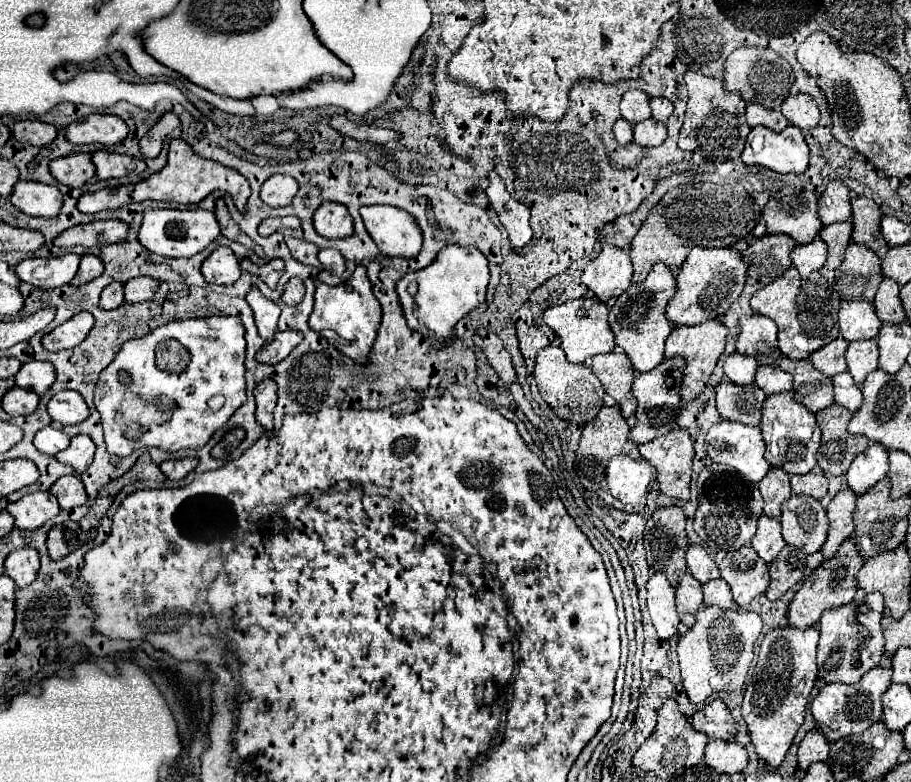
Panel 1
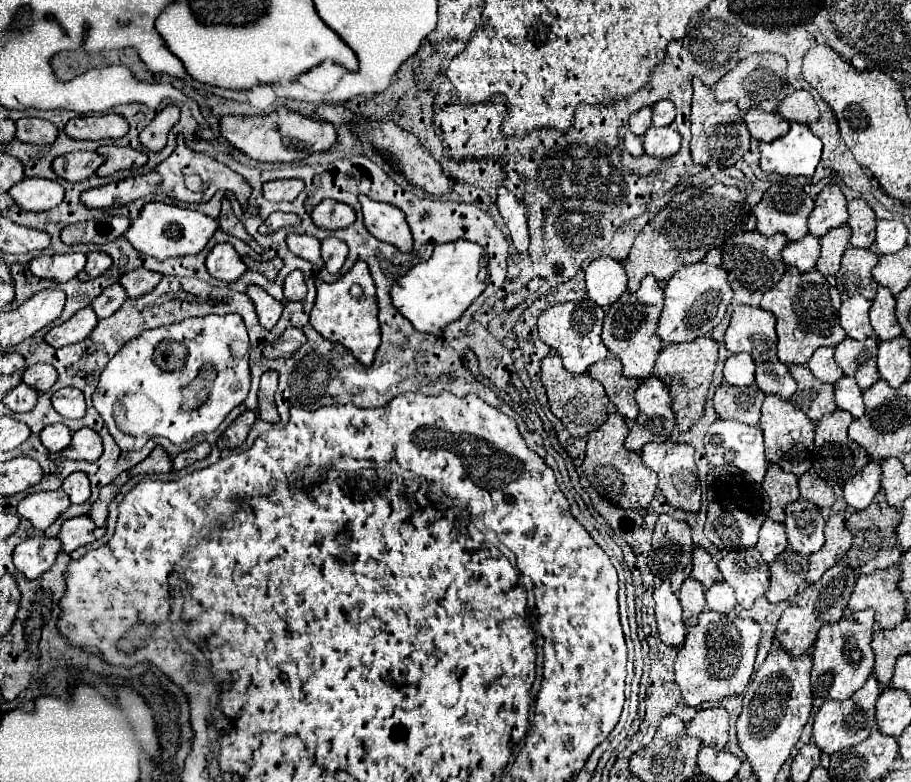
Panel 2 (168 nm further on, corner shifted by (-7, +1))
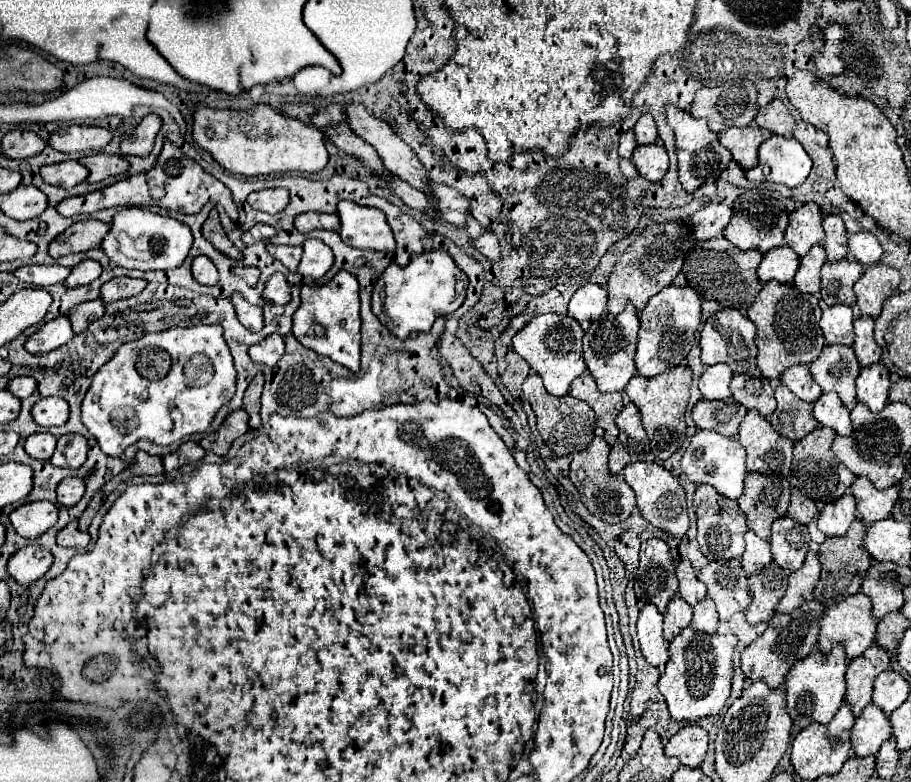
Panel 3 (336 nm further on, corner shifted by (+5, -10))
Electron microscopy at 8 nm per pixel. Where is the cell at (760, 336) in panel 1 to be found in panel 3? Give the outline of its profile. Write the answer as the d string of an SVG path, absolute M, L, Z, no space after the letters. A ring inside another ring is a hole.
M724 308L724 310L718 310L716 314L712 314L702 330L700 330L700 360L706 364L706 366L714 366L718 362L724 362L730 366L730 370L734 374L740 374L740 372L746 372L750 370L752 366L756 366L756 344L754 344L754 334L756 334L756 326L750 322L750 318L746 318L744 314L740 314L738 310L734 308Z

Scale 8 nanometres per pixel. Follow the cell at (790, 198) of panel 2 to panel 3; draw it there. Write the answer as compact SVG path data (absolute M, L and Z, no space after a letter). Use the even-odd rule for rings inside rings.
M746 192L732 202L732 220L724 230L724 238L730 240L740 250L758 250L768 252L784 244L784 230L788 226L788 212L782 202L768 200L768 196Z

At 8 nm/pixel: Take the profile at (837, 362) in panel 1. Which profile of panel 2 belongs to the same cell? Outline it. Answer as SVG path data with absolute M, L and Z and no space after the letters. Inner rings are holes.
M834 347L816 349L812 359L808 361L808 369L814 377L818 377L824 383L836 383L840 377L844 377L844 371L834 361Z

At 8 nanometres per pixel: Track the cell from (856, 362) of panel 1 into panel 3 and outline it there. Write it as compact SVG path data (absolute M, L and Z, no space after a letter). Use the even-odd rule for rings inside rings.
M824 346L822 354L810 364L810 374L822 392L836 392L844 406L856 402L856 378L860 364L850 346Z

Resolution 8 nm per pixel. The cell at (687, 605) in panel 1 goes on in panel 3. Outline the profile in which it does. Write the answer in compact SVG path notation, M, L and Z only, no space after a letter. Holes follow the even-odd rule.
M678 596L672 598L672 602L668 602L668 608L664 612L664 640L670 642L672 638L676 638L680 630L690 626L690 620L692 608L688 606L688 602L684 602Z

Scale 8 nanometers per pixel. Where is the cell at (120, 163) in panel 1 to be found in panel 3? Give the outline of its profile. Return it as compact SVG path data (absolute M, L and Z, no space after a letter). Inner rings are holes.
M94 154L94 156L86 156L86 158L80 158L78 160L82 166L88 168L88 182L100 182L108 176L118 176L118 174L124 174L128 170L128 162L126 158L122 156L116 156L116 154Z

